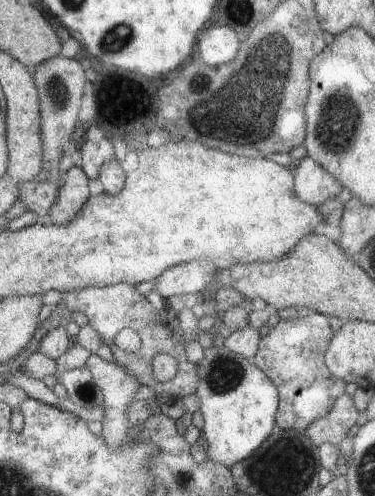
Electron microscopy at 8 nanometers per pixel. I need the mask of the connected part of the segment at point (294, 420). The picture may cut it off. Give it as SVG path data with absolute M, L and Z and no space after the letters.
M312 312L302 318L280 320L261 338L258 352L252 361L278 387L278 430L296 429L304 432L313 422L330 414L336 401L346 394L347 382L336 376L325 361L325 354L334 335L335 332L328 324L328 315Z

